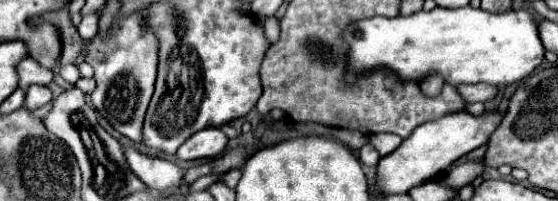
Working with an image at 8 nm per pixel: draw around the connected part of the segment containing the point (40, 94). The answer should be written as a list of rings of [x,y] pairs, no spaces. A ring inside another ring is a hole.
[[[31,85],[27,91],[25,91],[25,107],[27,109],[37,109],[37,107],[43,107],[51,101],[51,91],[49,87],[43,87],[43,85]]]

